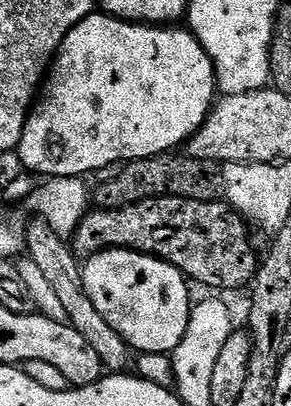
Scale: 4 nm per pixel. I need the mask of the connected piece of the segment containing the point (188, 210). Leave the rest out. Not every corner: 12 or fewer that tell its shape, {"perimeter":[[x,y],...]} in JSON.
{"perimeter":[[150,196],[89,210],[74,256],[130,248],[194,285],[252,285],[258,253],[228,203]]}

